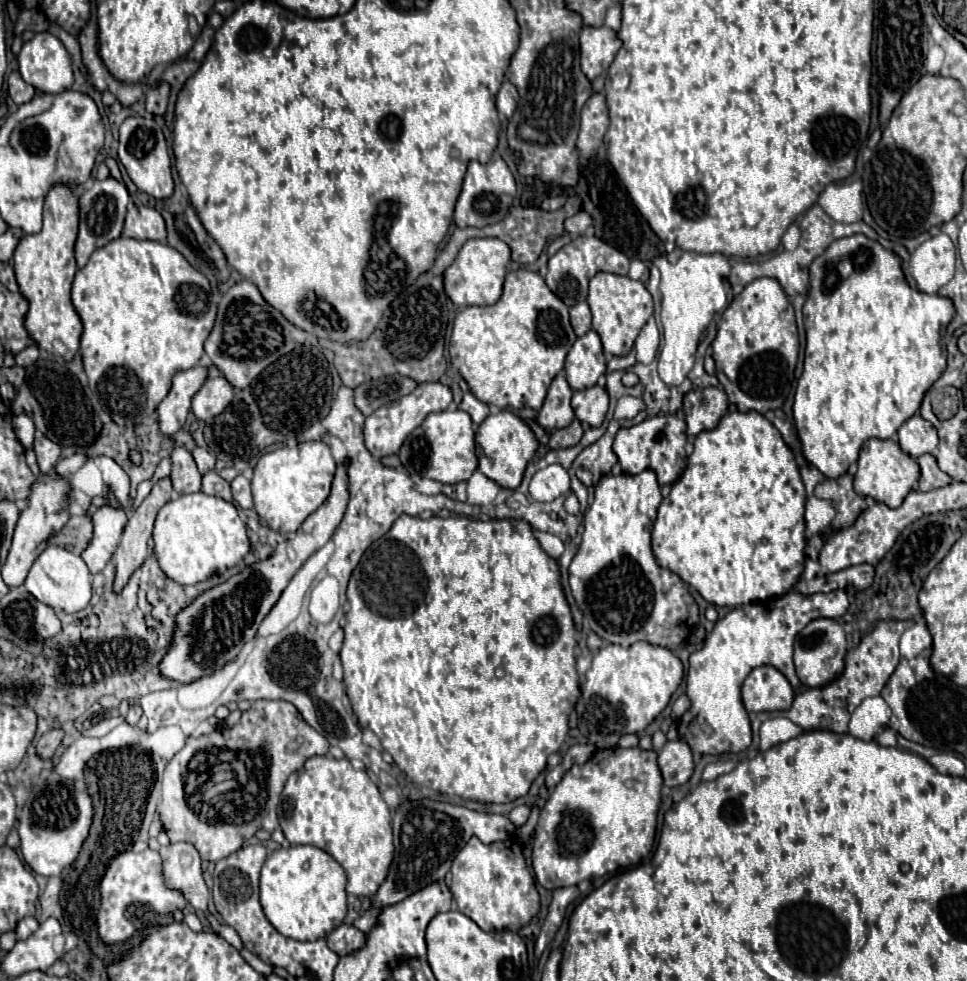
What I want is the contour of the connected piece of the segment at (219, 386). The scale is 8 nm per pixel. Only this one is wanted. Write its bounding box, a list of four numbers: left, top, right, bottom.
[192,377,234,421]

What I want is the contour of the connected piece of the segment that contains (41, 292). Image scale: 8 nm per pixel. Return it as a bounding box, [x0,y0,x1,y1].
[14,183,82,359]

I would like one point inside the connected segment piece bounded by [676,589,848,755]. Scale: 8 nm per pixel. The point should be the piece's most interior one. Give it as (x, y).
(749, 636)

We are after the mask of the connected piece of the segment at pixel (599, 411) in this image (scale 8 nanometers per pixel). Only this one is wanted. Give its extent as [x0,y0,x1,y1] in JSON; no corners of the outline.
[572,387,608,427]

